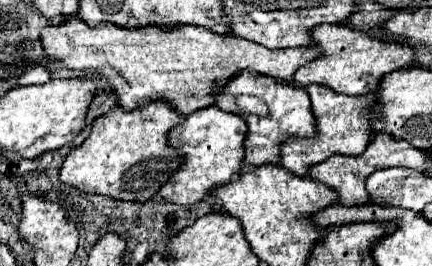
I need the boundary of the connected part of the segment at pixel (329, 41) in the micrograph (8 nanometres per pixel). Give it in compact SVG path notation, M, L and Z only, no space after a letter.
M318 25L316 29L312 29L312 45L320 49L320 55L314 61L310 61L306 67L302 65L300 69L296 69L292 77L292 85L306 87L310 83L320 83L344 95L374 93L374 89L378 87L378 81L386 73L392 73L404 65L410 65L414 55L408 45L370 39L366 33L348 29L346 25Z

